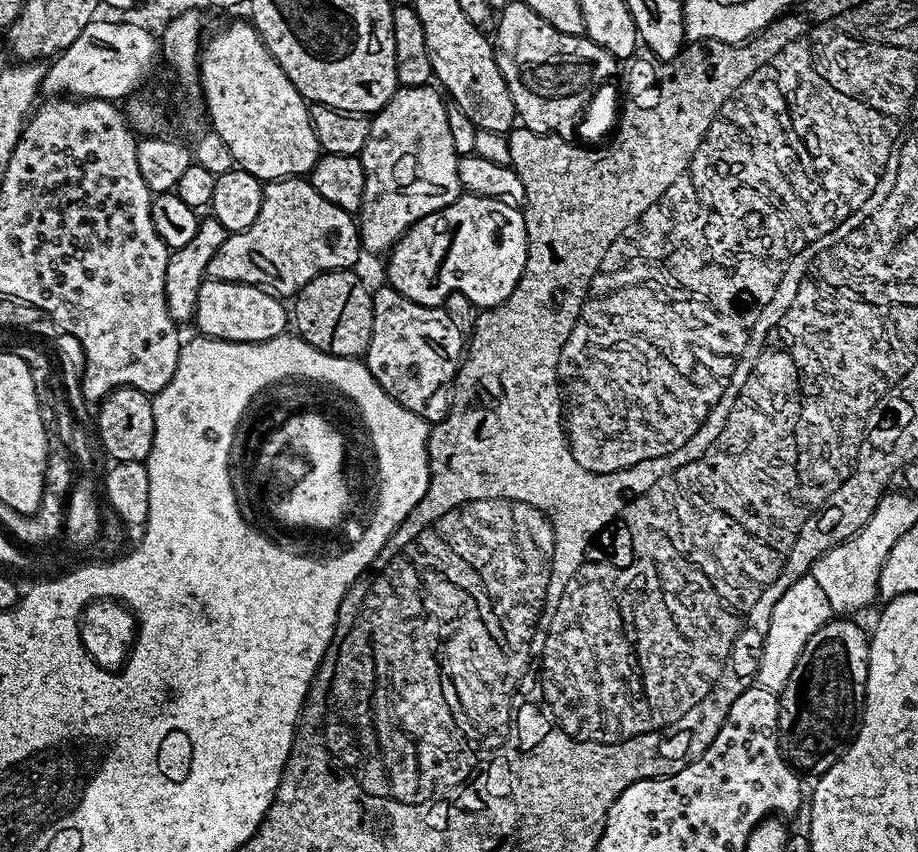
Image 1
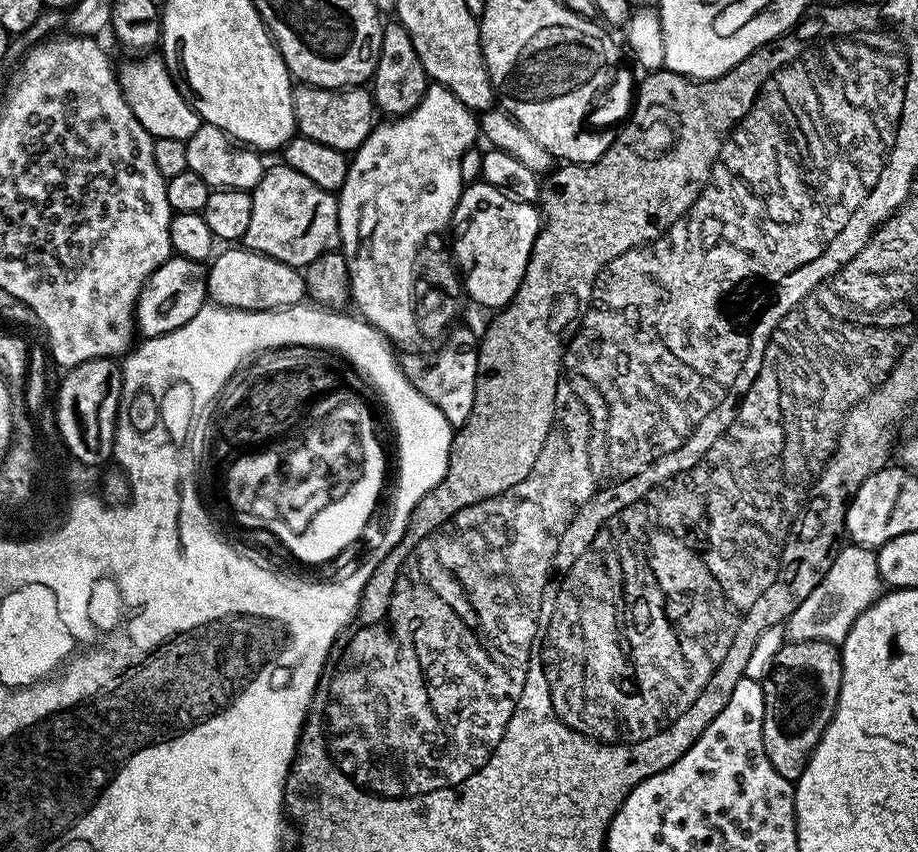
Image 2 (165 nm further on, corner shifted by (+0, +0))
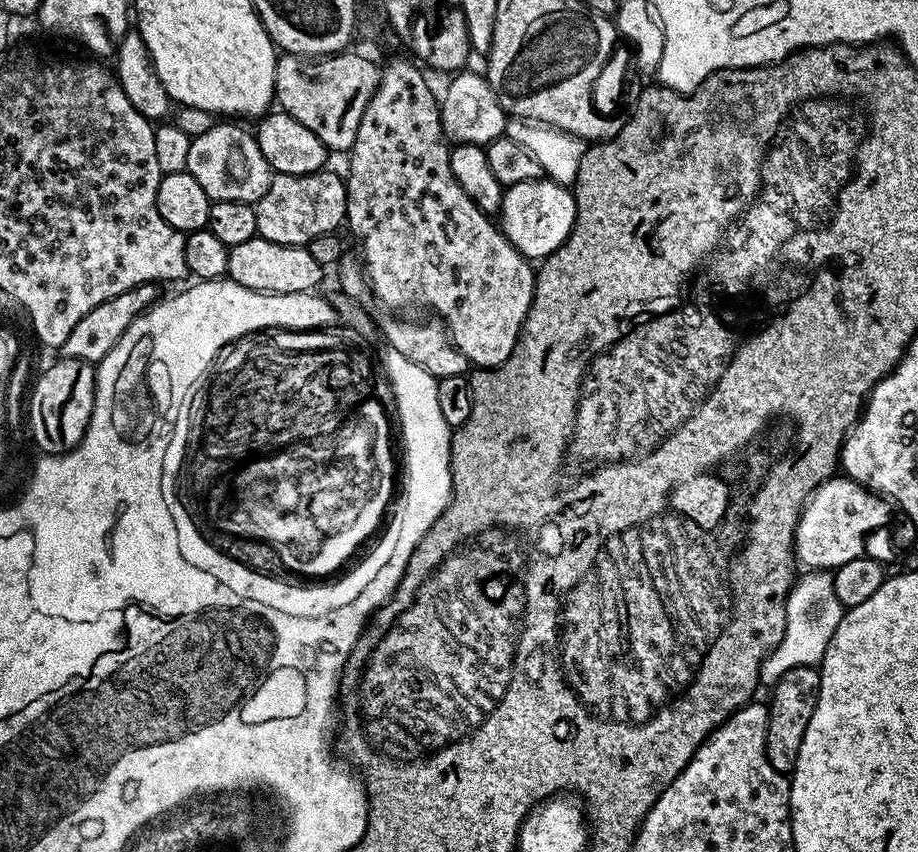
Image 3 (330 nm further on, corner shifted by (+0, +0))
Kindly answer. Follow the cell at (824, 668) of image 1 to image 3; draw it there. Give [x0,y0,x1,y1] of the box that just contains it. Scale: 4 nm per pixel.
[766,665,820,774]

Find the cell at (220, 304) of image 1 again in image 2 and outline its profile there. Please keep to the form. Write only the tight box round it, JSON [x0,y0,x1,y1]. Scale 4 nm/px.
[206,246,305,312]

